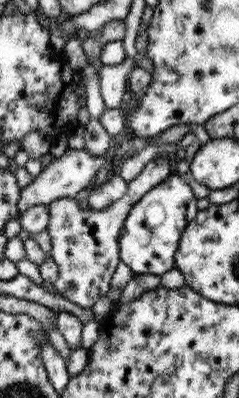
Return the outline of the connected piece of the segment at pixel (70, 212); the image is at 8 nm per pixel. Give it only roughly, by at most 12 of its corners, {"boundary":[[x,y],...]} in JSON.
{"boundary":[[157,156],[107,209],[46,205],[53,286],[86,308],[107,295],[135,203],[165,181]]}

